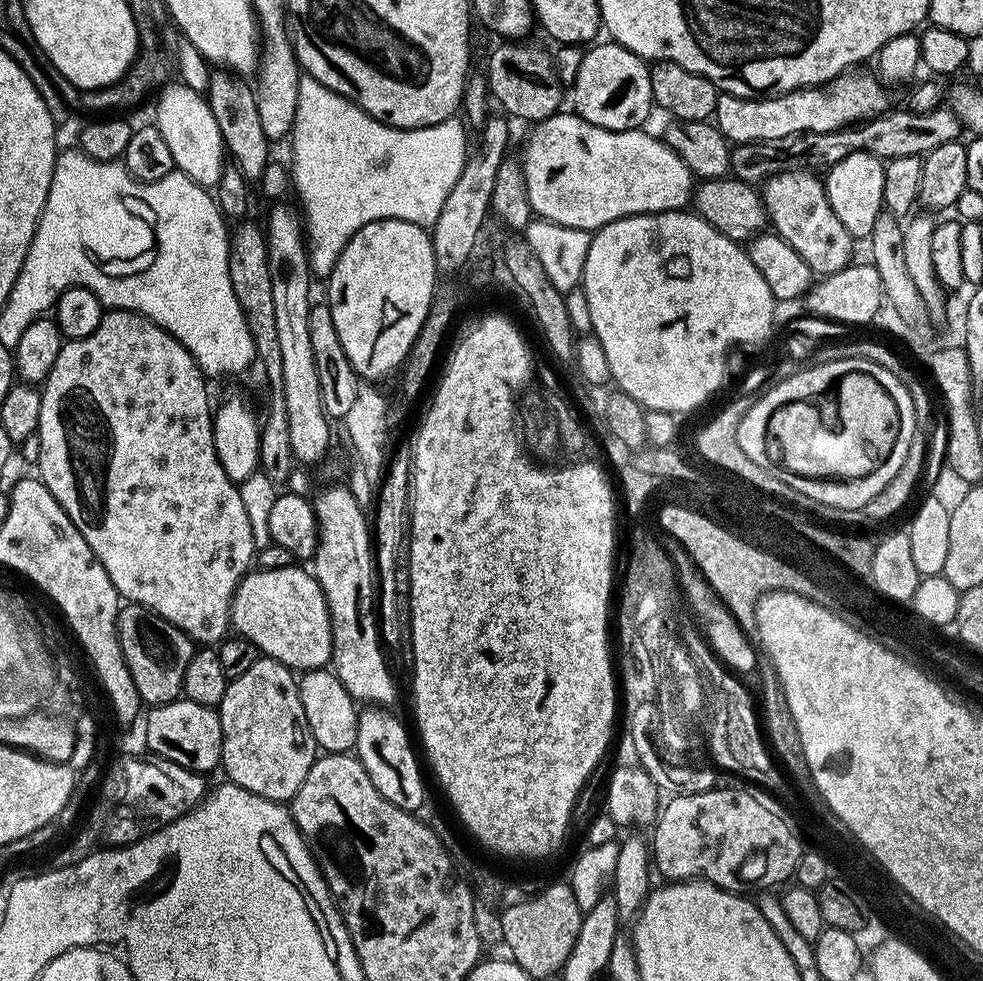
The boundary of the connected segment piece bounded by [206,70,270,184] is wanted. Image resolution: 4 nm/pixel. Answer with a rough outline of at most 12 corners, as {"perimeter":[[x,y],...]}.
{"perimeter":[[224,70],[206,99],[249,183],[270,161],[256,92]]}

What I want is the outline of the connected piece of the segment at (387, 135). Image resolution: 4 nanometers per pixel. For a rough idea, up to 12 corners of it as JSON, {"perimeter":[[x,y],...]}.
{"perimeter":[[301,75],[290,133],[313,273],[370,222],[425,230],[460,118],[392,128]]}

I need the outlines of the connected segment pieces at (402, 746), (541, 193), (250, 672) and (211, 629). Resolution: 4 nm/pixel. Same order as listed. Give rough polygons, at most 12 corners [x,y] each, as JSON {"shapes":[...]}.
{"shapes":[[[392,710],[359,713],[354,755],[382,798],[424,804],[408,728]],[[566,111],[524,144],[539,219],[689,207],[671,143]],[[261,656],[217,712],[231,783],[290,802],[318,758],[295,673]],[[105,311],[38,476],[125,601],[229,635],[258,551],[190,350]]]}

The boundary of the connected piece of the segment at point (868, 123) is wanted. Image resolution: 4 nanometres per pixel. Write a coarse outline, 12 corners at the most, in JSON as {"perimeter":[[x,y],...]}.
{"perimeter":[[947,107],[889,110],[847,128],[732,148],[730,172],[760,186],[778,172],[827,173],[868,152],[924,158],[959,141]]}

